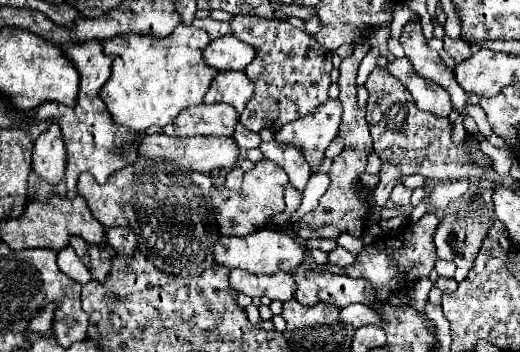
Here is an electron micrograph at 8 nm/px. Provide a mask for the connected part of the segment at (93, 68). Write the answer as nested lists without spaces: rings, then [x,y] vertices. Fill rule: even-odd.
[[[85,41],[85,43],[75,43],[63,49],[65,57],[73,61],[75,69],[79,71],[79,95],[75,107],[65,107],[57,101],[47,101],[41,103],[35,113],[29,113],[33,121],[55,121],[61,127],[65,149],[67,149],[67,167],[65,167],[65,185],[67,185],[67,195],[75,197],[77,195],[77,177],[83,171],[89,171],[99,185],[103,185],[115,171],[125,169],[127,165],[133,165],[137,159],[135,149],[135,139],[137,133],[128,127],[113,123],[105,103],[99,97],[99,89],[103,83],[109,79],[109,69],[111,69],[111,59],[105,57],[101,41]]]

